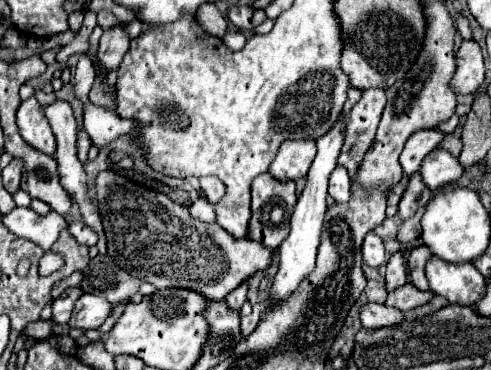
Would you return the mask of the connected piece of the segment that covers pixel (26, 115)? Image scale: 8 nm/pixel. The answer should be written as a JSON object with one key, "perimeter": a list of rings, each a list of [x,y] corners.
{"perimeter":[[[32,96],[28,100],[24,100],[18,108],[18,128],[20,128],[20,136],[36,150],[54,156],[56,152],[56,140],[54,140],[54,132],[44,116],[44,108],[40,106],[40,102]]]}

